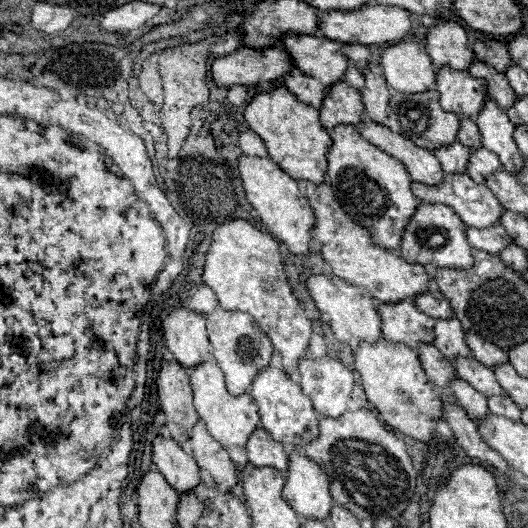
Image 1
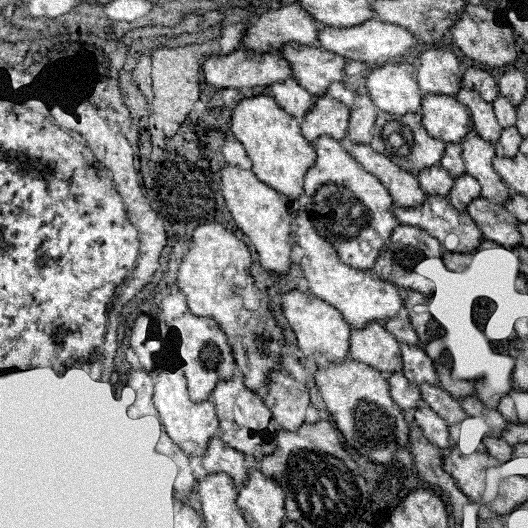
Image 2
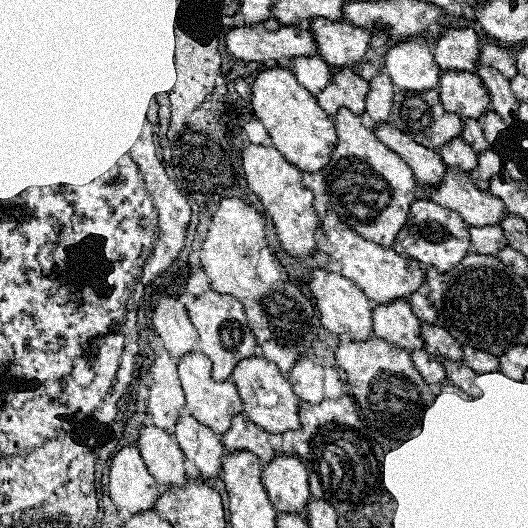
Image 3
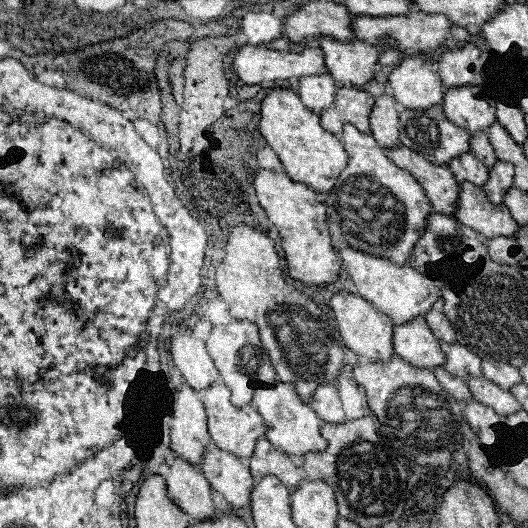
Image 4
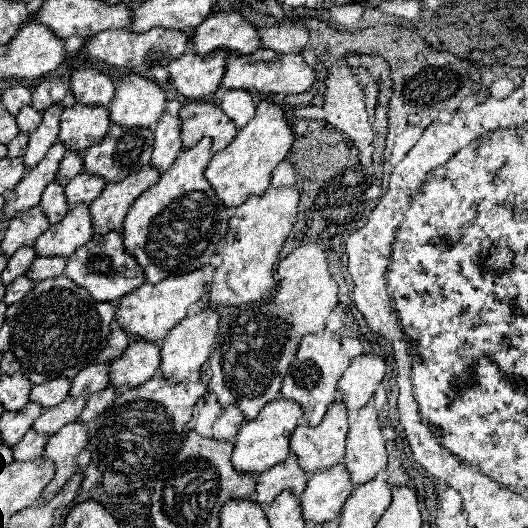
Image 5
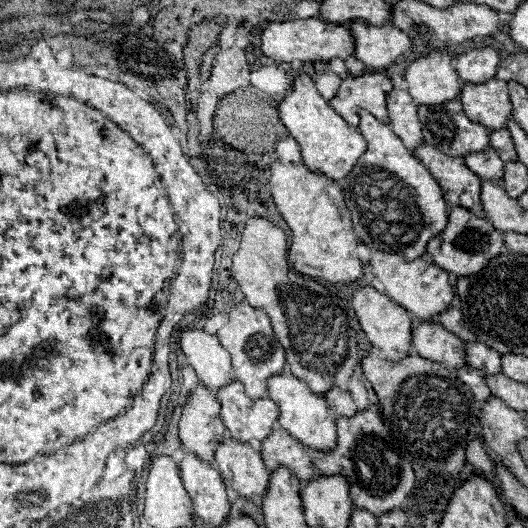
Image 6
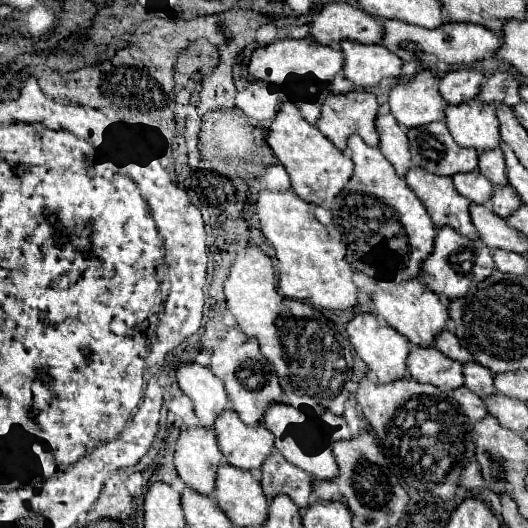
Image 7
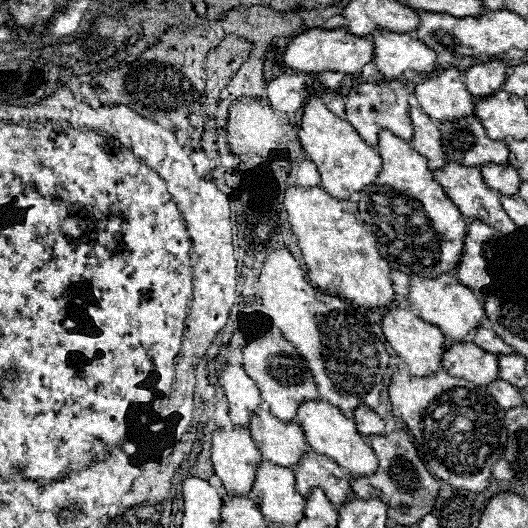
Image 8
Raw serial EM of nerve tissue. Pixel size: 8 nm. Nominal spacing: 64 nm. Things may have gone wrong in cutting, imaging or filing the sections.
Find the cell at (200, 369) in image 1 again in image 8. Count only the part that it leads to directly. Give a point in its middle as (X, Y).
(281, 443)

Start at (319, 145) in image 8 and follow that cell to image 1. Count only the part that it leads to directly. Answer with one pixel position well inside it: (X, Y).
(296, 141)

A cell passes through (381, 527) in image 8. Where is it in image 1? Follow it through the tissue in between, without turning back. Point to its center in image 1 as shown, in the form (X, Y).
(307, 486)

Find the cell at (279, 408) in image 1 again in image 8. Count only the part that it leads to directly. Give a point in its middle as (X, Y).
(329, 433)

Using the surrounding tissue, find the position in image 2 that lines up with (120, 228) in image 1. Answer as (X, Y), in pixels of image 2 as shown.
(94, 220)

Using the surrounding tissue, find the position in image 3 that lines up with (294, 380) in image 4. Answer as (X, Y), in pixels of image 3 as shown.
(276, 361)

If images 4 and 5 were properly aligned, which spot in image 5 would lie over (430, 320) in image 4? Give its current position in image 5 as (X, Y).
(126, 333)

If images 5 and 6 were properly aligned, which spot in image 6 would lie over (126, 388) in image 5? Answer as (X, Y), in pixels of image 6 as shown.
(439, 358)

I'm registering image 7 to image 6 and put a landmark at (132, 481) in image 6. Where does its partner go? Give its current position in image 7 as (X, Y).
(127, 506)

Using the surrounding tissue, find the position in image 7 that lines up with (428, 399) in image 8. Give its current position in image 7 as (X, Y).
(397, 411)

